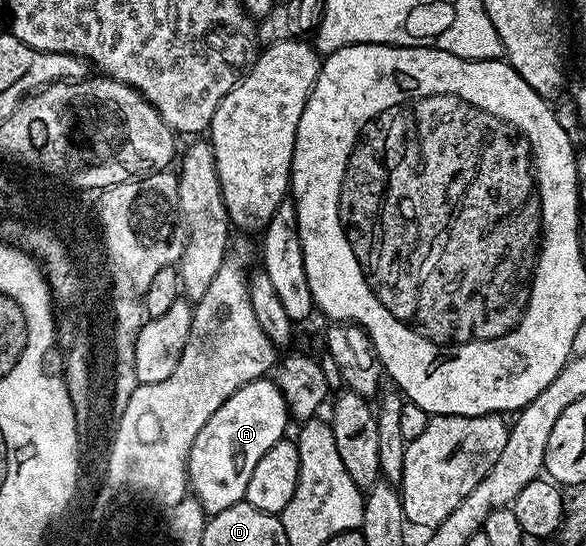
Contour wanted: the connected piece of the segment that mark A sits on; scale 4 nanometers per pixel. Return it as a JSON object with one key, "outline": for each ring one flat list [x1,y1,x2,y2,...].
{"outline":[[263,378,240,386,240,390,204,422,200,434,196,434,196,442,192,442,186,467,189,491,204,511,213,514,245,501,248,478,252,478,256,462,287,435,286,420,286,399,273,379]]}

